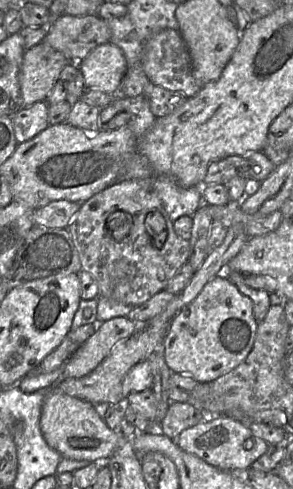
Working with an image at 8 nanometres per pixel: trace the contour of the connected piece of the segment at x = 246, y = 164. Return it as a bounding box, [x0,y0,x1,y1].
[203,152,275,185]

